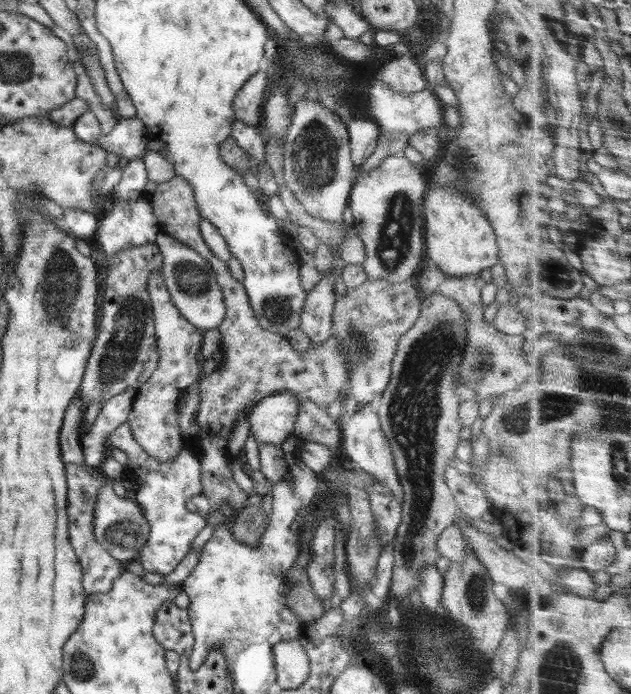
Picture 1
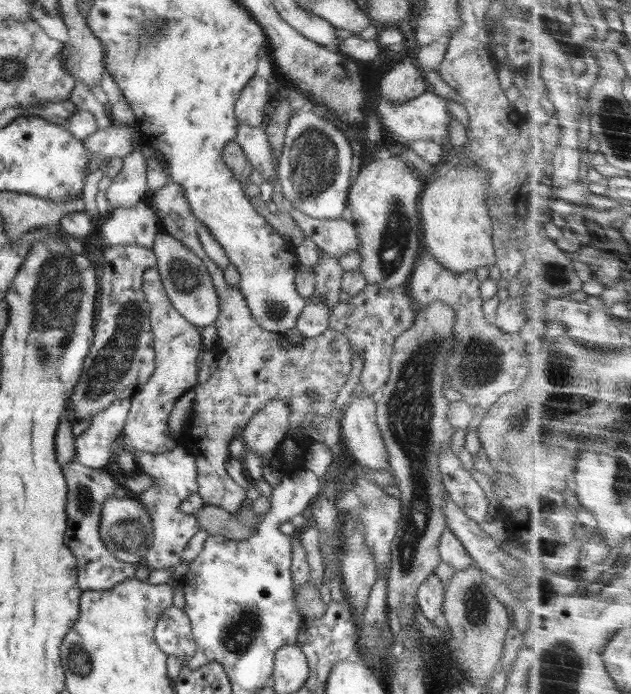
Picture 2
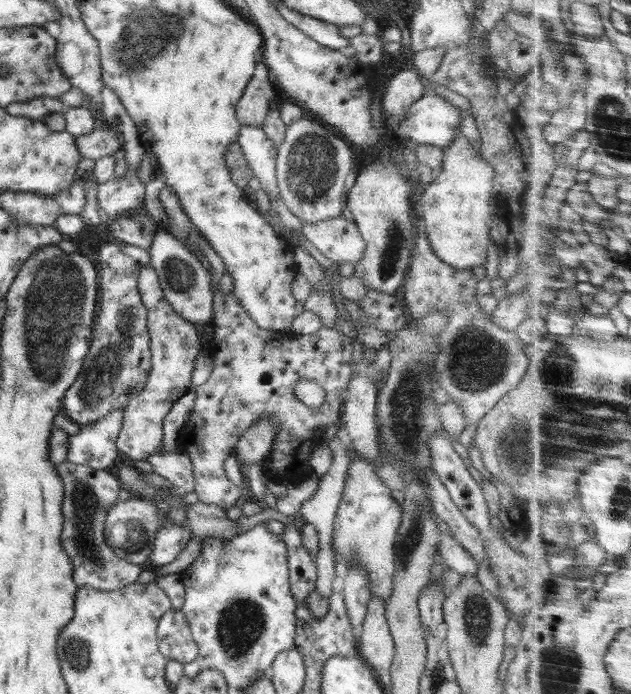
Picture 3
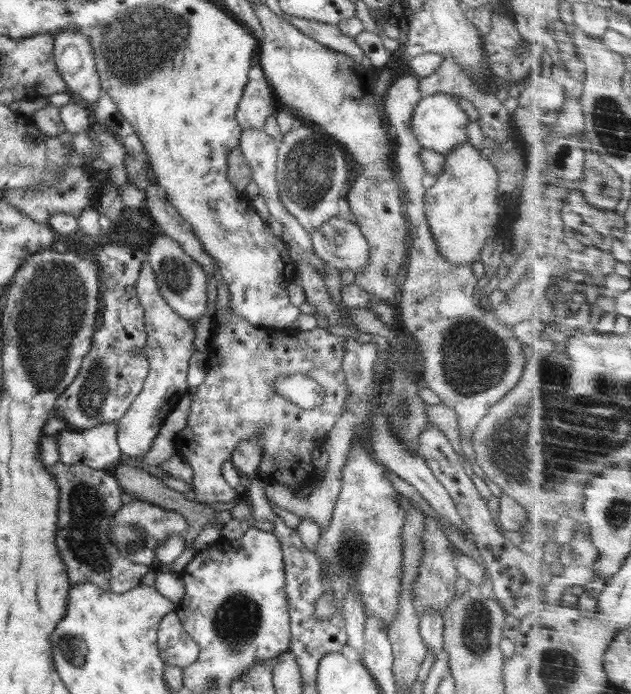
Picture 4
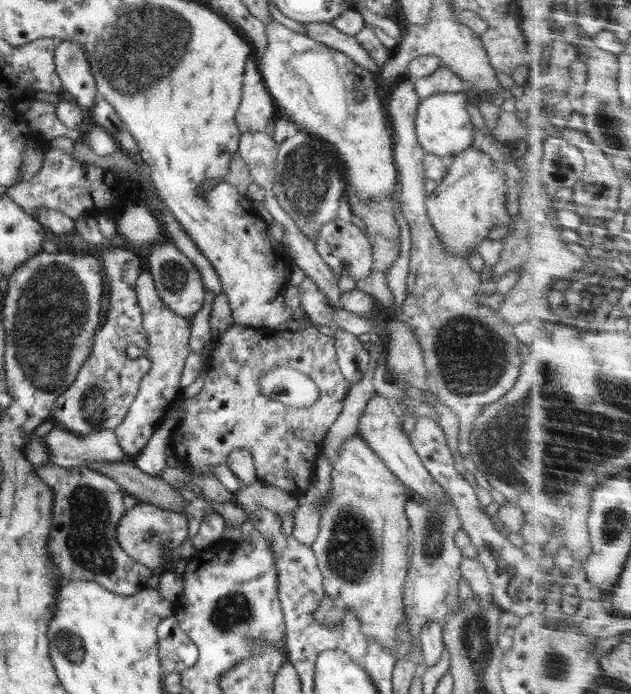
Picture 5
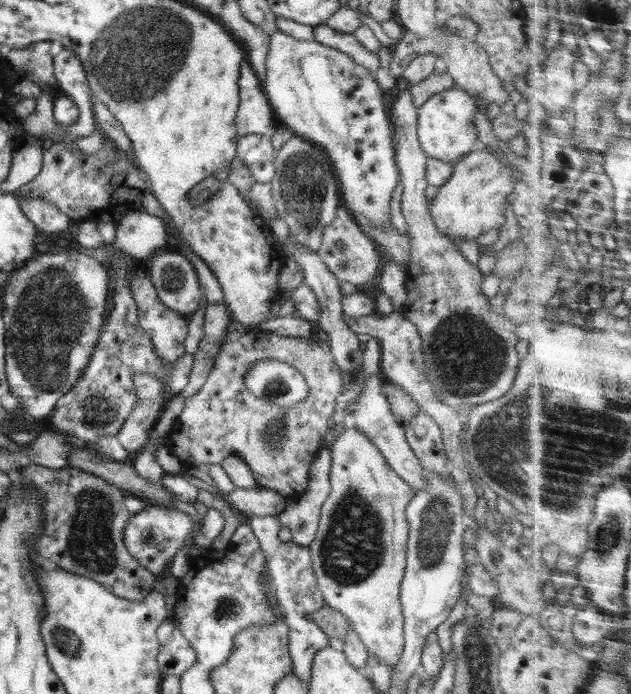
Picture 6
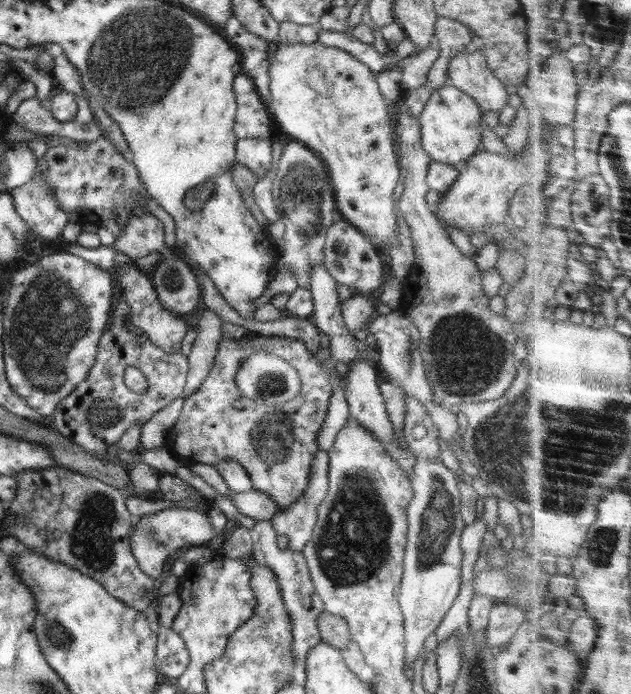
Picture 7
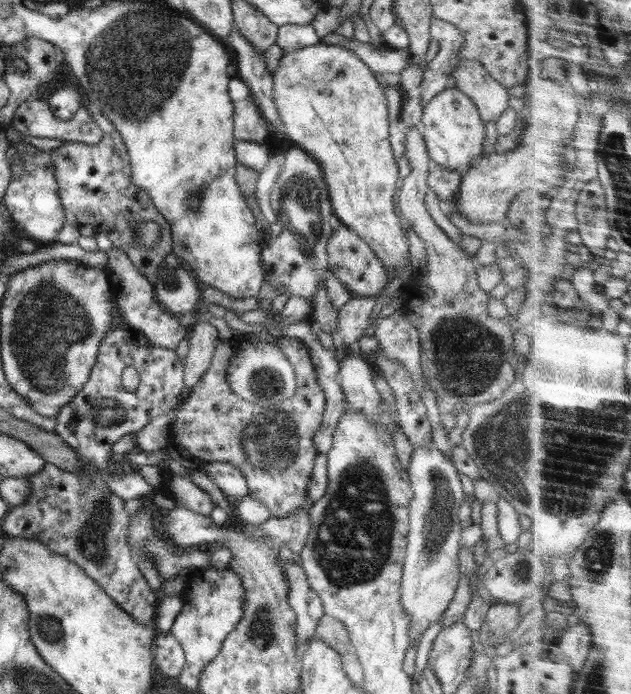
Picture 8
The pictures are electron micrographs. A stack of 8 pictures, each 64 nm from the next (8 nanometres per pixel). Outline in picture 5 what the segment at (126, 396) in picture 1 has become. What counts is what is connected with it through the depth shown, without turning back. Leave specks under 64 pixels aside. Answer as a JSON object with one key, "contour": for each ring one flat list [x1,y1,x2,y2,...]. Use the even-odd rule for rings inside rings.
{"contour":[[54,426,44,436,50,449,50,464,63,467,79,467,86,462,120,462,125,452,118,444,116,433,110,429,78,436]]}

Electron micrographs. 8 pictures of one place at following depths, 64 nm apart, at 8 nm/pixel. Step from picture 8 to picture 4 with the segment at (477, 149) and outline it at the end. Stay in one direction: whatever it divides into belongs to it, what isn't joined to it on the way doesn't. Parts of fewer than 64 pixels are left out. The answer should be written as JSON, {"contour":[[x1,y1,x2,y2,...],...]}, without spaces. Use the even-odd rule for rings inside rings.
{"contour":[[438,93,419,100,412,112,410,127,412,135,422,149,446,155,456,146,468,142,465,128,468,125,468,121,469,118,457,106,455,99,452,99,446,93]]}

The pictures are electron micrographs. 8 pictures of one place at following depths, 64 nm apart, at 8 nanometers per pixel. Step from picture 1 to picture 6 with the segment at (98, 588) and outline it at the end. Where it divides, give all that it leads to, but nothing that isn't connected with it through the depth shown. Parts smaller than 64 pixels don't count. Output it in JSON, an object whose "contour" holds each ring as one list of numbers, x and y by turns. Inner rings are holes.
{"contour":[[36,463,21,468,20,483,34,485,42,497,44,530,36,542,28,540,42,563,60,566,76,577,92,579,130,602,139,602,152,591,155,575,140,566,124,546,122,531,132,514,124,505,123,490,80,468,55,469]]}

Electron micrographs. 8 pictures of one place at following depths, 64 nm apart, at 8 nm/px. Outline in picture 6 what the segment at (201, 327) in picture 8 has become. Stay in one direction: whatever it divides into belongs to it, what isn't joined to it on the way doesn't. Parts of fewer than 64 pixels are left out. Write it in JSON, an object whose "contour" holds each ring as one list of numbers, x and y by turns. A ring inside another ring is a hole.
{"contour":[[210,303,206,306,203,331,204,337,199,342,194,355,192,375,189,384,182,389,180,396,186,398,200,392,214,366,214,357,226,338,228,324,232,320,228,307,224,303]]}

